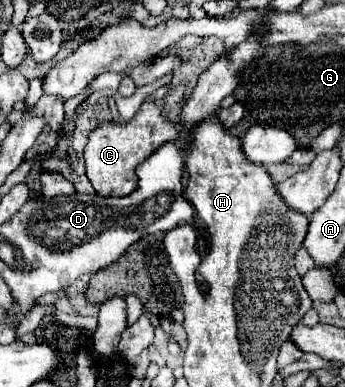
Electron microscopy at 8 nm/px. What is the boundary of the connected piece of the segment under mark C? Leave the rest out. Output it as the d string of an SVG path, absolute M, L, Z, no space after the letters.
M144 102L126 124L102 122L88 134L84 148L86 176L100 196L126 196L136 188L136 166L144 162L158 146L176 138L176 124L170 122L154 102Z

